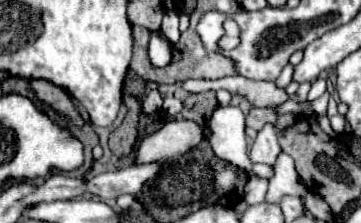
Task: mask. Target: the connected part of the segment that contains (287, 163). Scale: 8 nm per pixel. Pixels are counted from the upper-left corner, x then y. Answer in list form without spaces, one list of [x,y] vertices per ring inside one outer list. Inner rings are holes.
[[[287,153],[279,154],[274,164],[275,175],[269,180],[265,201],[277,203],[285,195],[305,195],[307,187],[303,187],[294,160]]]

